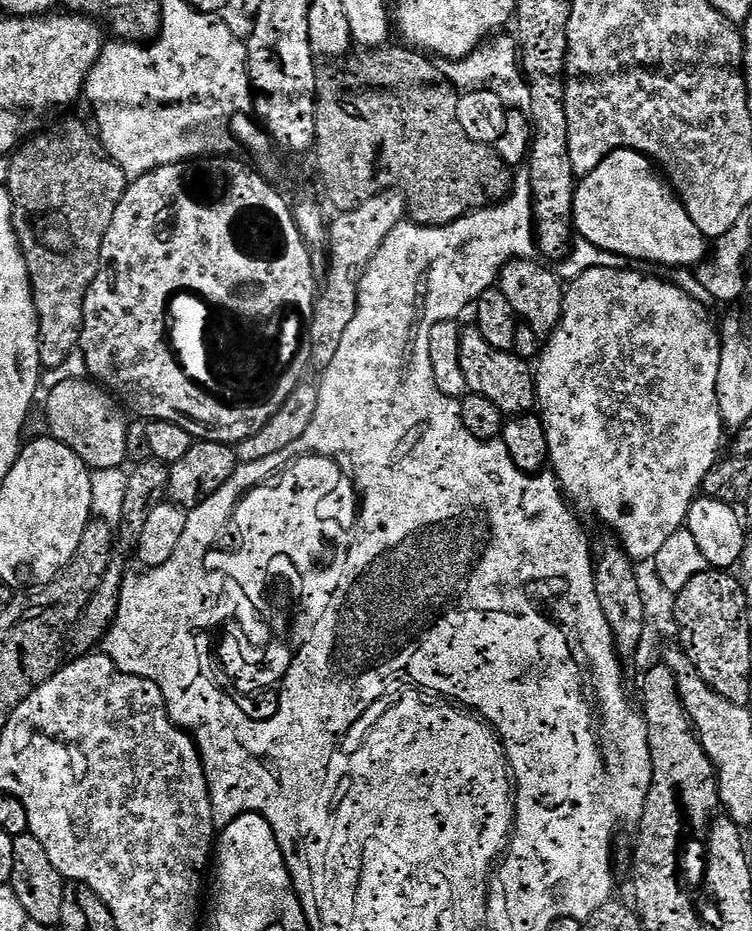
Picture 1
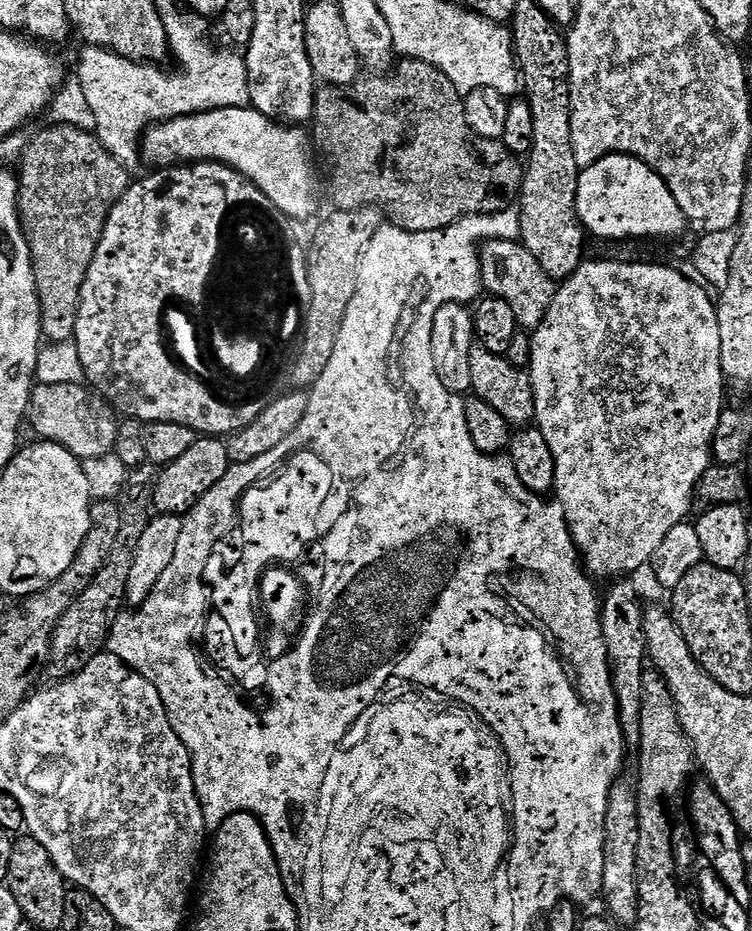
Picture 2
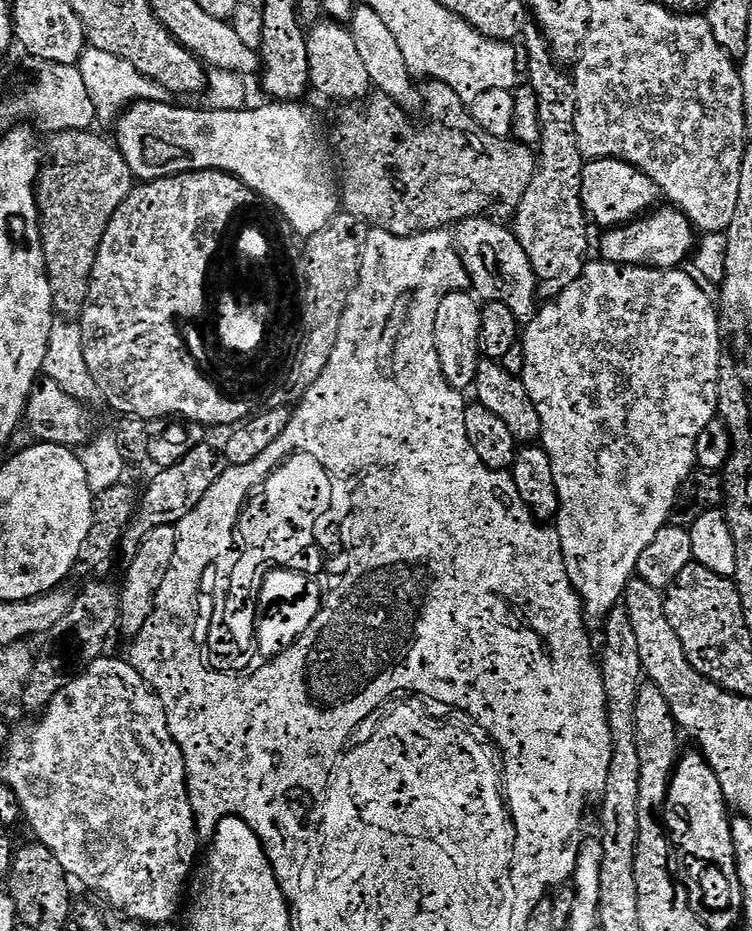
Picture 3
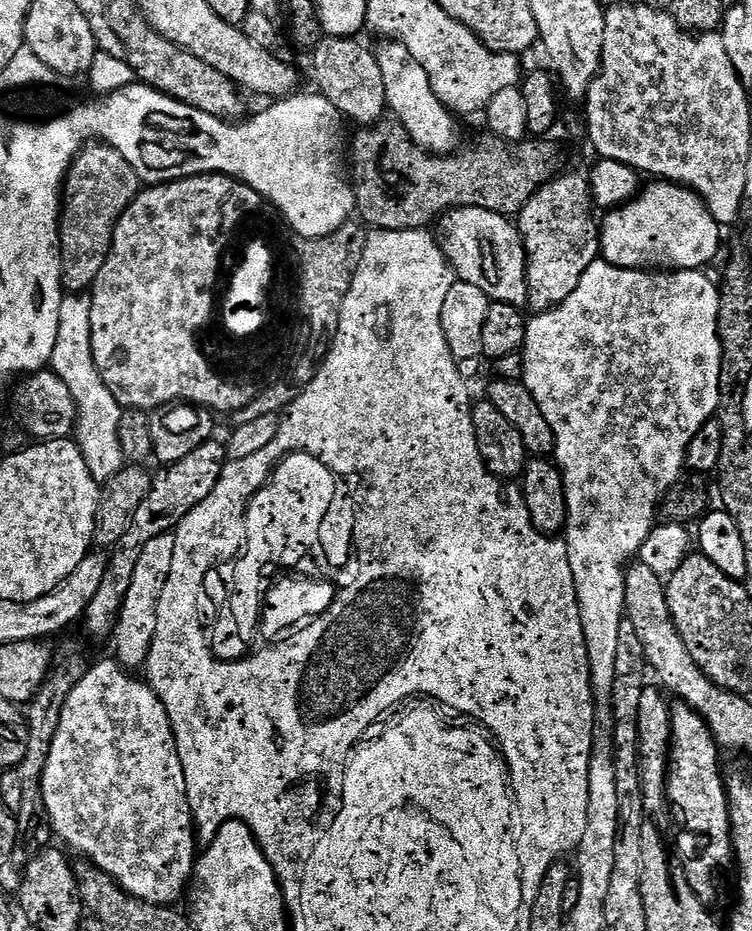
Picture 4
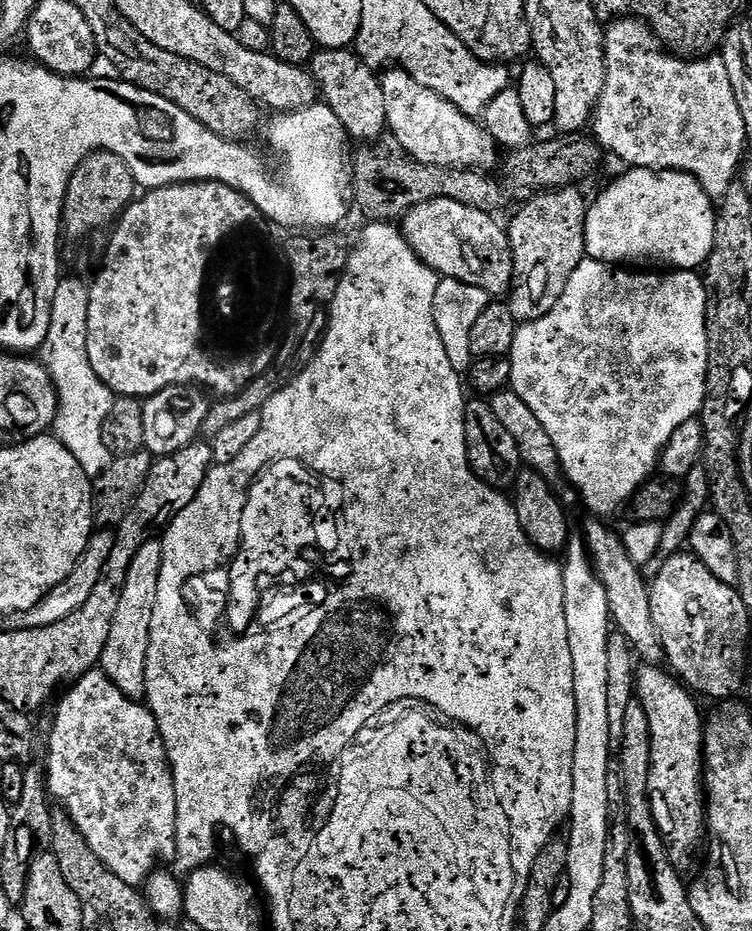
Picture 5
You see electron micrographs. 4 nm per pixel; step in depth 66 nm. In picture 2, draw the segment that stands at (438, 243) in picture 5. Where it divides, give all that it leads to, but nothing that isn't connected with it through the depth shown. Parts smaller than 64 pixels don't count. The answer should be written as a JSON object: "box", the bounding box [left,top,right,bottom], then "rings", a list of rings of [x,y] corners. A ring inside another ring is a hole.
{"box":[482,238,557,330],"rings":[[[492,238],[482,248],[482,284],[493,297],[504,299],[516,315],[521,329],[535,330],[548,317],[557,285],[538,266],[534,254],[512,238]]]}

